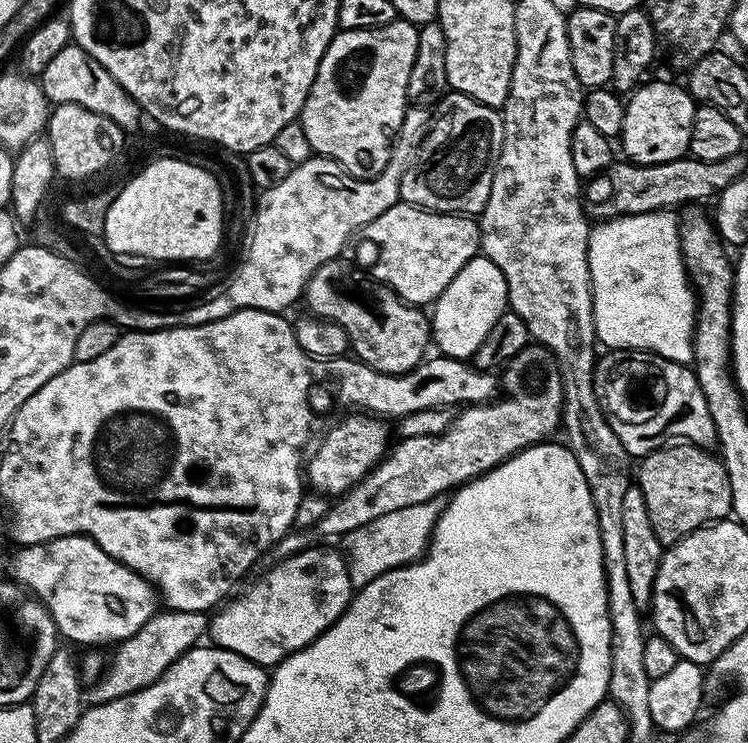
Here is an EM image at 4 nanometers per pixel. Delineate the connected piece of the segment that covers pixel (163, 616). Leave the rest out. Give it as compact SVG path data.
M163 609L149 618L130 639L117 645L103 675L89 688L89 703L105 704L152 685L182 654L195 647L207 633L209 619L203 612Z

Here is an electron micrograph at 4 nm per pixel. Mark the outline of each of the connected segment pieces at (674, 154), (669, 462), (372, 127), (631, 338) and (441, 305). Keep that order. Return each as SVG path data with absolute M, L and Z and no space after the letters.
M664 80L641 83L627 97L624 106L624 121L618 137L624 143L624 152L633 164L661 164L685 159L692 141L694 114L698 107L687 87L667 84Z
M673 442L666 448L654 450L639 461L634 472L634 480L642 490L642 498L646 498L646 510L650 513L650 523L654 526L654 534L658 534L660 544L674 545L694 530L732 516L730 478L724 469L724 461L719 455L712 453L711 456L708 452L711 451L707 447L698 444Z
M397 18L394 22L374 30L337 31L330 46L326 46L326 54L322 54L314 86L310 86L310 94L298 117L315 155L333 160L356 180L372 180L382 174L382 170L386 170L388 160L392 156L392 145L409 107L408 83L417 50L417 25L403 18Z
M671 211L616 216L613 220L599 221L588 233L588 269L592 279L596 338L605 349L653 352L679 364L692 364L692 333L696 327L698 297L688 278L688 269L684 267L678 220Z
M477 254L473 260L466 262L466 266L462 266L462 270L458 270L458 274L454 274L450 286L446 286L431 305L430 323L435 351L442 356L467 361L478 346L482 346L494 322L498 322L498 318L507 311L508 287L502 270L498 270L487 256Z

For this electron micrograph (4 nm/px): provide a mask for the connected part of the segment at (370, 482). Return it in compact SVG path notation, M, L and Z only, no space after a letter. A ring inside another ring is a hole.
M529 342L513 360L503 365L502 392L499 398L483 404L470 404L461 407L455 413L452 425L437 436L408 436L401 444L393 443L384 459L372 468L356 483L349 492L331 501L329 510L314 527L315 534L320 536L335 536L341 538L348 531L358 530L367 523L374 522L384 514L393 513L404 506L415 506L430 502L436 497L443 497L451 490L467 484L468 481L483 476L497 464L509 460L511 456L528 448L531 444L547 441L552 431L559 429L564 415L564 387L560 381L559 371L554 367L552 353L541 344Z

